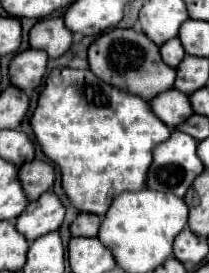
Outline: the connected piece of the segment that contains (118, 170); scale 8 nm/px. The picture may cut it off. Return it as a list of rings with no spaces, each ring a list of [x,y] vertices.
[[[69,67],[49,73],[29,123],[43,153],[61,171],[61,185],[69,203],[99,217],[119,193],[143,189],[151,149],[171,135],[171,129],[161,123],[147,101],[101,83],[91,71]]]

